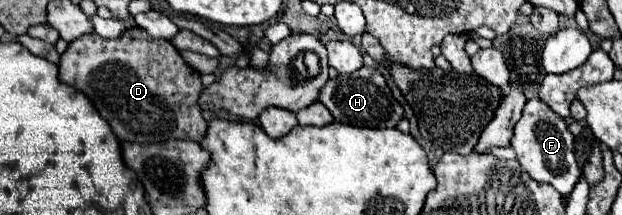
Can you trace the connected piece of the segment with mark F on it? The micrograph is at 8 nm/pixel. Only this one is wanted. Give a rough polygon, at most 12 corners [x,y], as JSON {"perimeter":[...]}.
{"perimeter":[[527,101],[509,147],[525,173],[569,195],[581,177],[567,123]]}

